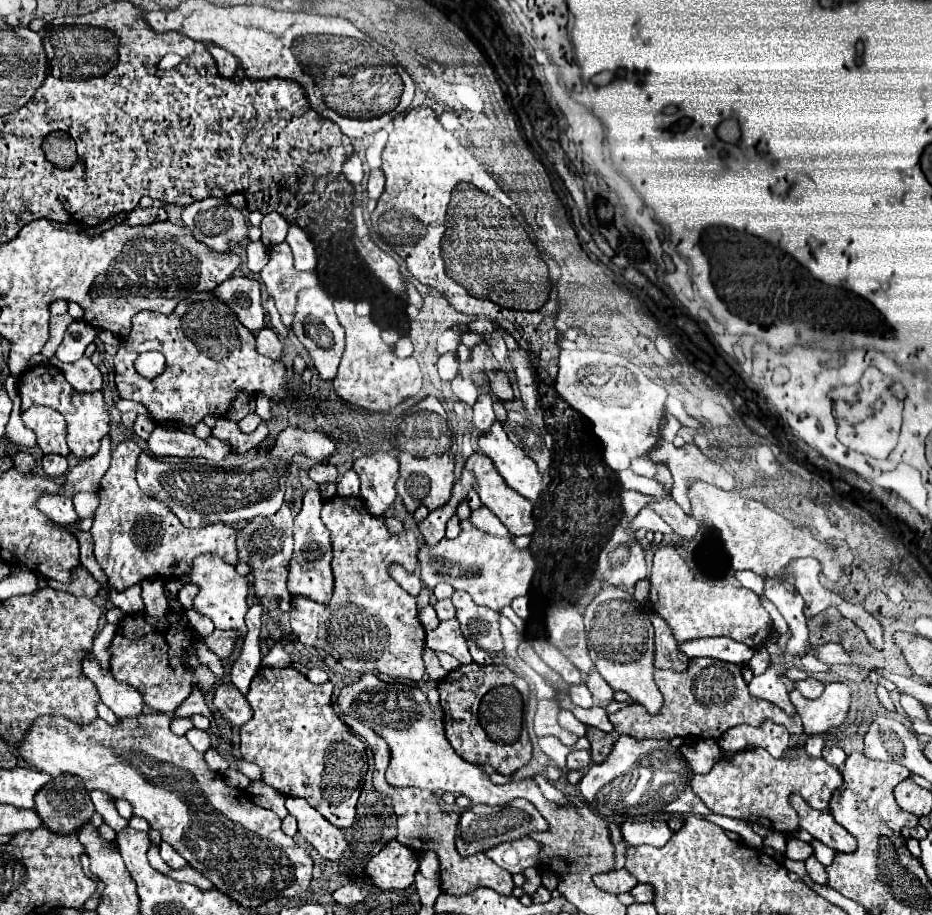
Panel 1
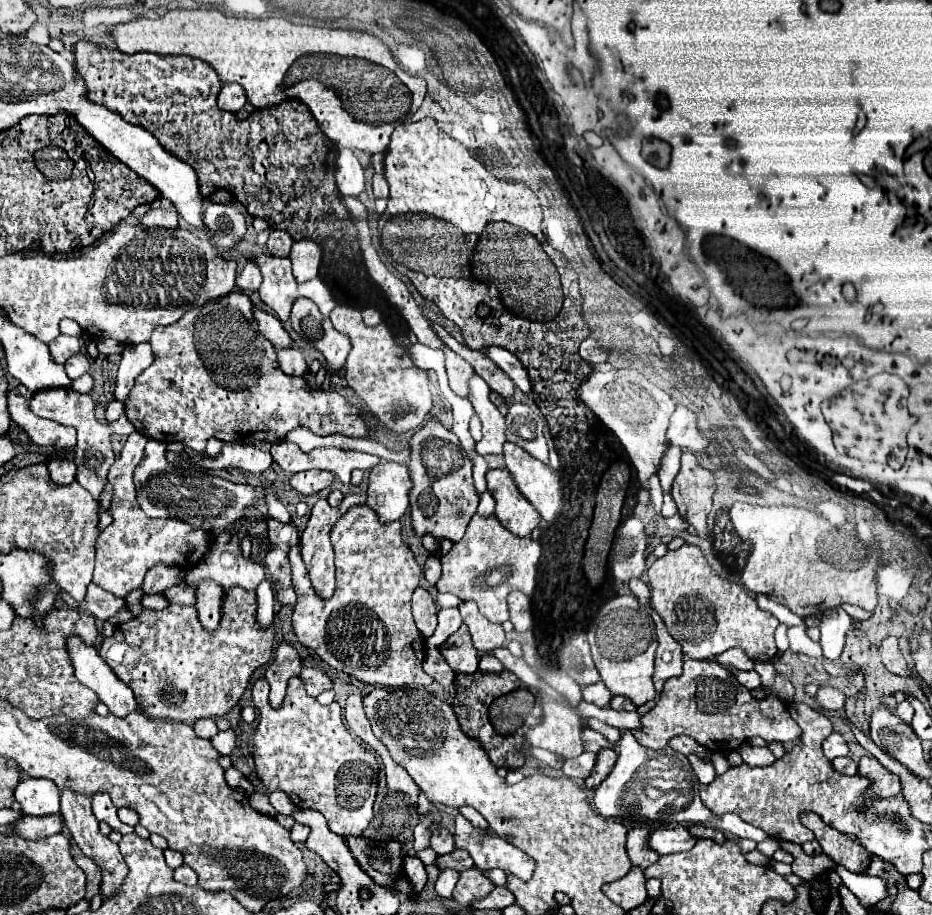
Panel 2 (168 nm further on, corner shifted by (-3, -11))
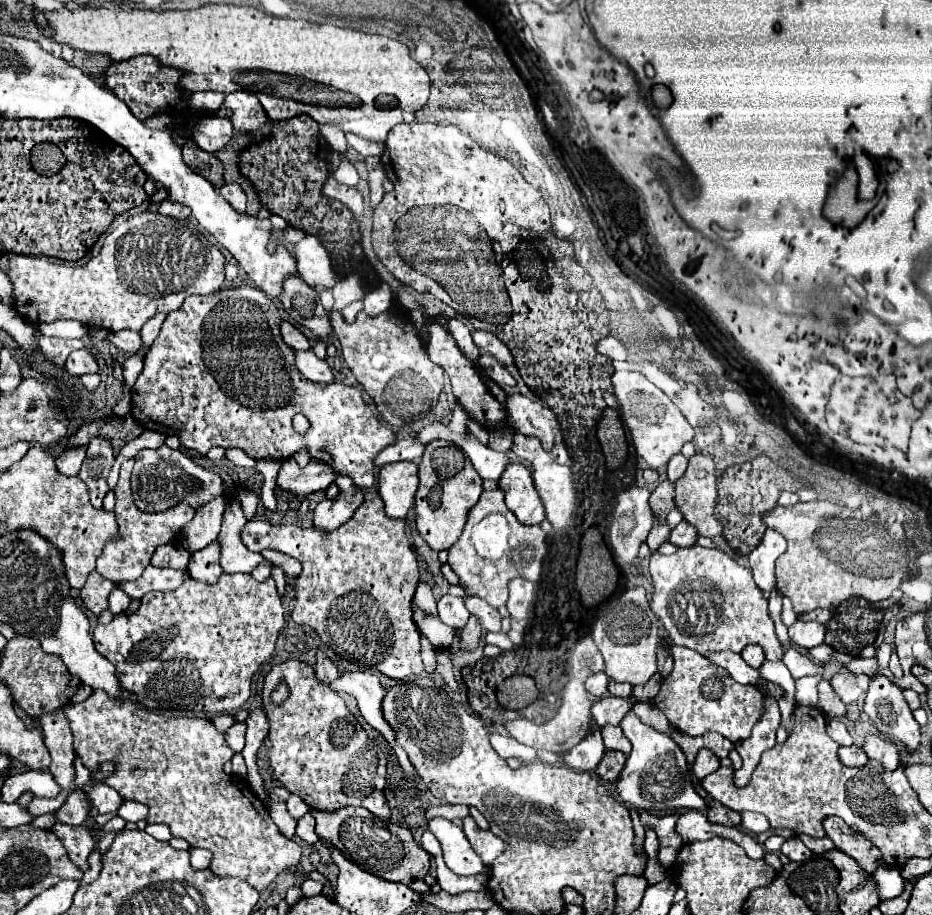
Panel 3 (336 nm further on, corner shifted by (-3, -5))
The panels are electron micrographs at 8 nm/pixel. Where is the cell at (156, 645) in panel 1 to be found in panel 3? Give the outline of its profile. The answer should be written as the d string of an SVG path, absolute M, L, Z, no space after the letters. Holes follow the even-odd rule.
M188 573L184 577L184 583L174 589L174 591L154 591L154 593L146 593L140 599L140 607L134 613L118 613L114 615L114 619L108 625L96 625L94 629L94 645L96 651L100 651L114 667L116 667L116 677L122 685L124 691L128 691L132 697L136 697L138 705L142 705L144 709L152 709L152 711L160 711L160 713L192 713L192 715L218 715L218 713L234 713L236 709L240 709L246 699L250 697L250 683L254 673L258 671L258 667L272 655L276 639L280 629L284 627L284 607L282 601L276 593L276 583L272 577L268 577L266 581L256 581L250 573L222 573L220 579L214 585L202 583L192 579Z

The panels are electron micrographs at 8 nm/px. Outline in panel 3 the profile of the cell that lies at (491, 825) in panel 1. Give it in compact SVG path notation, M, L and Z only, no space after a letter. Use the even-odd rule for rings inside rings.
M344 807L336 811L312 809L310 813L316 819L316 835L324 843L330 843L332 847L336 847L344 857L348 857L348 861L356 863L368 873L384 877L386 881L404 883L410 889L420 893L430 891L424 877L428 873L432 857L428 851L416 845L410 829L378 819L368 809L362 809L362 807Z

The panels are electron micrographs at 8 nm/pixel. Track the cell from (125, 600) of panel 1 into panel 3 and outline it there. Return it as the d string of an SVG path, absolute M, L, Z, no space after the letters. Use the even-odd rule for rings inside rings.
M97 571L88 576L84 587L80 590L80 597L86 608L94 615L100 615L102 609L108 609L108 595L116 585L104 579Z

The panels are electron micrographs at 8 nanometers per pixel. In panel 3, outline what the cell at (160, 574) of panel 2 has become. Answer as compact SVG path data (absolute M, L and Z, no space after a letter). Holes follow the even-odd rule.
M170 541L166 545L160 545L152 555L154 567L170 567L170 569L186 569L190 563L190 551L186 551L180 543Z

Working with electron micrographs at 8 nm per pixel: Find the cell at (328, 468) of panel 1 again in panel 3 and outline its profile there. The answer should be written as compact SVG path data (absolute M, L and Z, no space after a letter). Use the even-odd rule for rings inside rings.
M294 459L282 461L278 471L278 487L294 495L310 495L332 485L336 479L334 469L324 467L320 461L310 461L306 467L298 467Z

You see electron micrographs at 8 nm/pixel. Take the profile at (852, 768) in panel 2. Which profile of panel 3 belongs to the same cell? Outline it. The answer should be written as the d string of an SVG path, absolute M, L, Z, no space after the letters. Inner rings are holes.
M850 745L850 747L840 747L838 749L838 757L844 765L848 767L864 767L868 763L868 755L862 751L862 747L858 745Z

